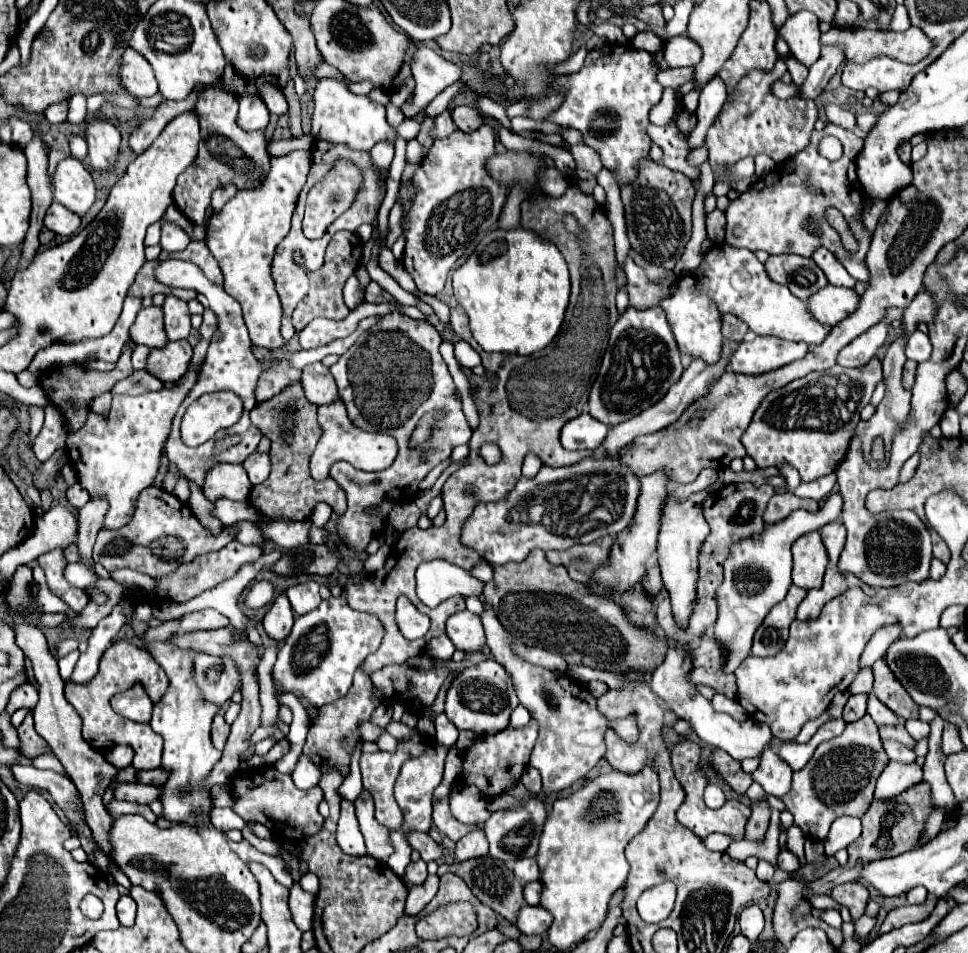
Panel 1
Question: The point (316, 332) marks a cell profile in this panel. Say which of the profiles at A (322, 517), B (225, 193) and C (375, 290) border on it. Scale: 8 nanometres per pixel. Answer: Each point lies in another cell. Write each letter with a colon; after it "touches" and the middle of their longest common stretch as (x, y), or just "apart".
A: apart
B: apart
C: touches (374, 303)

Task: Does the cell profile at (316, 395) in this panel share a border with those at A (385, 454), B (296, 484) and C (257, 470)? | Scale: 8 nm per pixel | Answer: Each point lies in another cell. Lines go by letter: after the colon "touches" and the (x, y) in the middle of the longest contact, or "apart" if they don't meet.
A: touches (328, 404)
B: touches (305, 396)
C: apart

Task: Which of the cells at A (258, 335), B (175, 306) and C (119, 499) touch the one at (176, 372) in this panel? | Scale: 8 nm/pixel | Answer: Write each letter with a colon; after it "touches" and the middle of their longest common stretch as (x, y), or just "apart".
A: apart
B: touches (178, 340)
C: touches (183, 376)

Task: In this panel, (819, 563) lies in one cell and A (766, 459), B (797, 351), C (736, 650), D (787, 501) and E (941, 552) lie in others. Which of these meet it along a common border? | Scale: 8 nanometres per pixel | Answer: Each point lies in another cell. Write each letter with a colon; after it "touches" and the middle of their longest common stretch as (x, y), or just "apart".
A: apart
B: apart
C: touches (791, 552)
D: apart
E: apart

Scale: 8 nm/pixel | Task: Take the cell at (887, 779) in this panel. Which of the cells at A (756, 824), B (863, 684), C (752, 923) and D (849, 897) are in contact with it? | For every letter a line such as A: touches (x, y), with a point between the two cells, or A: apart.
A: apart
B: apart
C: apart
D: apart

